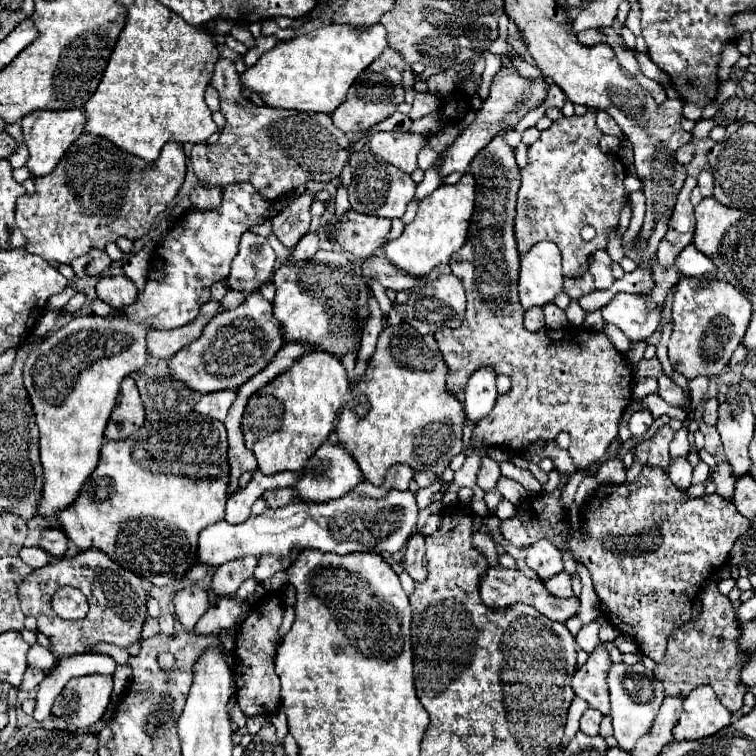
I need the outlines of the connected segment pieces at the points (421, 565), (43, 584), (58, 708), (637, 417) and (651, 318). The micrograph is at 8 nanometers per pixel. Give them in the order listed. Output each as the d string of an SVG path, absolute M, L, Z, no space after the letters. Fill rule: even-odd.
M416 532L406 544L404 552L404 570L412 576L412 580L424 580L426 578L426 546L424 546L424 534Z
M84 550L70 558L58 558L24 578L18 590L18 598L26 616L34 616L38 620L38 630L50 640L50 650L54 654L54 668L66 656L88 654L96 644L116 644L120 648L128 648L142 640L142 628L148 616L146 598L148 592L142 586L142 580L132 572L116 566L102 550ZM62 586L78 588L88 604L90 612L82 620L64 620L54 614L50 606L50 598Z
M92 674L72 678L58 694L52 716L62 718L72 728L90 728L106 712L112 696L112 676Z
M638 410L638 412L632 412L632 416L628 420L628 428L630 428L632 436L642 436L650 430L652 422L654 422L654 416L648 410Z
M658 260L652 262L652 270L654 270L654 288L648 296L636 296L636 294L616 294L604 308L602 308L602 316L608 324L618 326L630 340L646 340L660 324L660 312L662 306L666 302L666 294L670 292L672 286L678 284L678 280L682 278L682 274L678 274L678 270L672 268L662 268L658 264Z

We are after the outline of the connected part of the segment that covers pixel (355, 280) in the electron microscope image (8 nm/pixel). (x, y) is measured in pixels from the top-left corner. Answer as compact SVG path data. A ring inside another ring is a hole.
M318 250L312 260L300 266L280 266L274 272L276 298L274 318L282 326L286 342L302 342L314 350L344 358L346 352L360 348L362 328L368 320L368 284L342 252ZM302 276L302 290L298 278Z

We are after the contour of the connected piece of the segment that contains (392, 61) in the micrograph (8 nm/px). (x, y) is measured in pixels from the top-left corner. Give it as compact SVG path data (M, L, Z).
M394 48L384 50L384 54L380 54L380 58L376 58L368 66L368 70L364 70L362 76L352 84L346 100L332 112L332 122L346 134L360 134L372 128L374 124L378 124L380 120L392 116L396 112L396 104L404 102L404 90L400 98L404 68L406 68L406 60L398 50Z

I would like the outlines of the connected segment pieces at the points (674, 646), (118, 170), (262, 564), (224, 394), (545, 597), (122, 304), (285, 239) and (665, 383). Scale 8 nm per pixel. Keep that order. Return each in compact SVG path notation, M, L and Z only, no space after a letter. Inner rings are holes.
M710 580L704 584L702 592L704 610L698 620L688 622L684 630L676 630L672 634L672 642L668 642L668 654L664 662L656 664L656 678L664 682L666 696L686 696L690 690L702 684L710 684L720 698L720 702L728 710L740 710L744 694L738 690L740 668L736 664L736 640L740 634L740 626L736 622L736 612L726 596L722 596L716 588L716 582Z
M82 134L62 156L58 166L40 178L34 178L36 194L34 196L20 196L16 202L16 224L26 236L28 244L26 250L48 260L48 262L60 262L70 264L82 254L88 254L90 250L104 250L108 242L116 242L116 238L126 236L128 240L140 240L144 234L148 234L160 214L168 210L172 200L176 198L178 190L184 184L186 176L186 156L180 144L168 142L164 146L158 162L152 162L152 166L140 162L140 158L132 158L130 154L124 154L120 148L112 146L112 142Z
M260 558L256 564L256 570L254 570L254 578L264 582L272 574L276 574L278 570L280 570L280 562L276 562L276 558Z
M222 390L216 394L204 394L196 404L194 410L202 416L210 416L214 420L224 420L232 402L236 398L236 390Z
M502 566L488 568L488 572L484 574L482 584L480 584L480 594L482 594L482 602L486 602L486 606L504 608L504 606L510 606L512 602L524 602L524 604L536 606L544 616L548 616L556 622L566 622L568 618L576 616L578 608L580 608L578 596L570 596L570 598L565 599L558 598L551 595L540 580L530 580L520 570L508 570L508 568L502 568Z
M108 276L96 284L98 298L110 304L112 308L126 308L138 298L134 282L126 276Z
M304 192L300 198L296 198L288 208L278 212L270 218L274 236L286 246L294 248L298 240L310 230L310 204L314 200L312 192Z
M658 376L658 394L672 406L688 406L692 402L690 392L682 390L676 382L672 382L668 376Z

